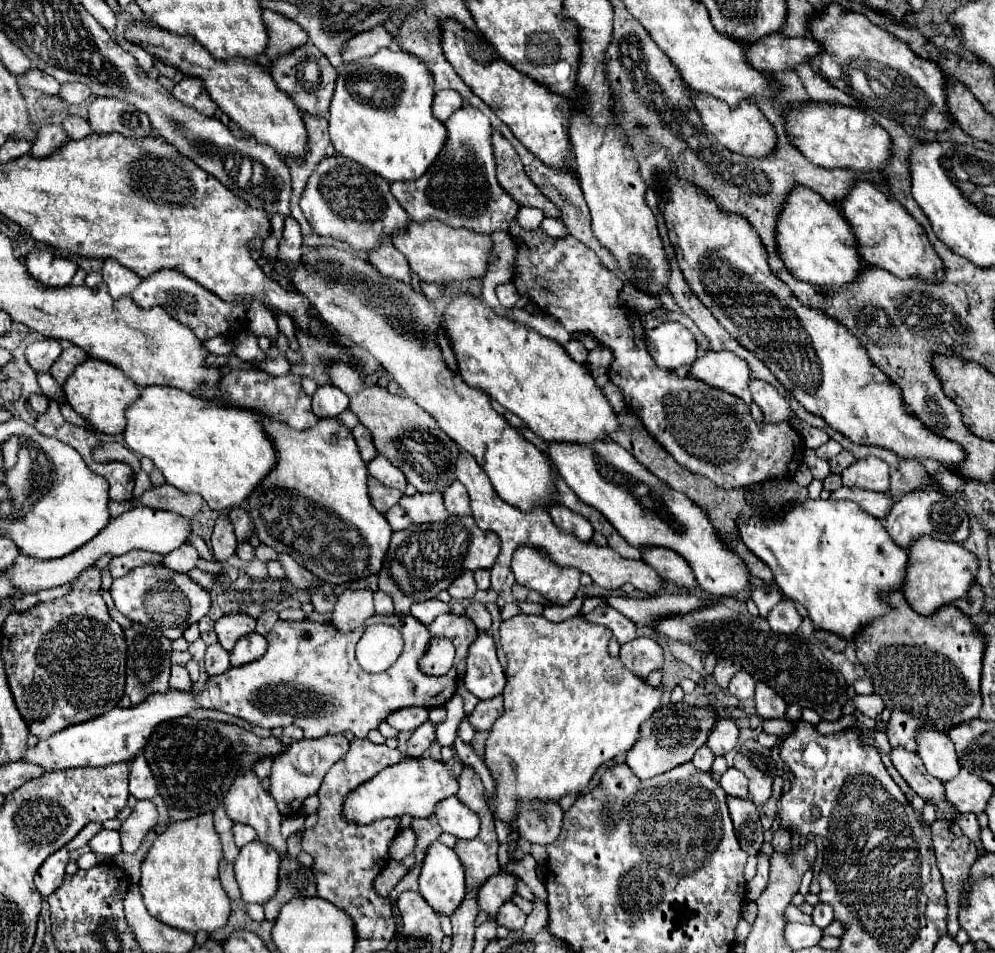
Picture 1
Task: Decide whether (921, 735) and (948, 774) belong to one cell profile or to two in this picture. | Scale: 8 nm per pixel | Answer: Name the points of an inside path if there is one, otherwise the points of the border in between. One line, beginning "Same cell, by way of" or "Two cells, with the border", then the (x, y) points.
Same cell, by way of (948, 766)

